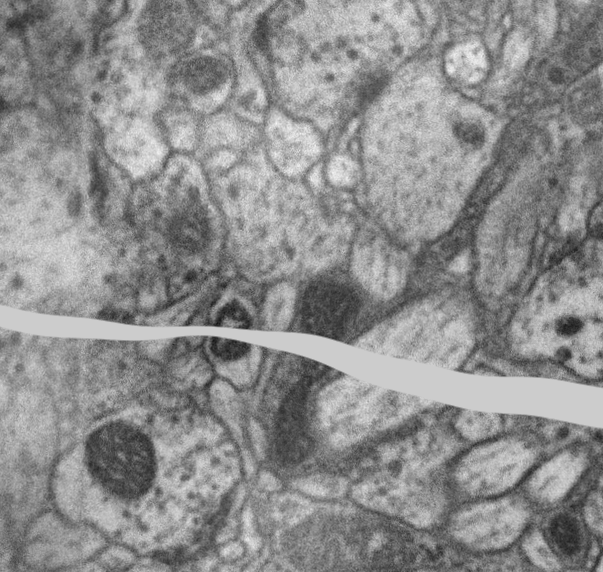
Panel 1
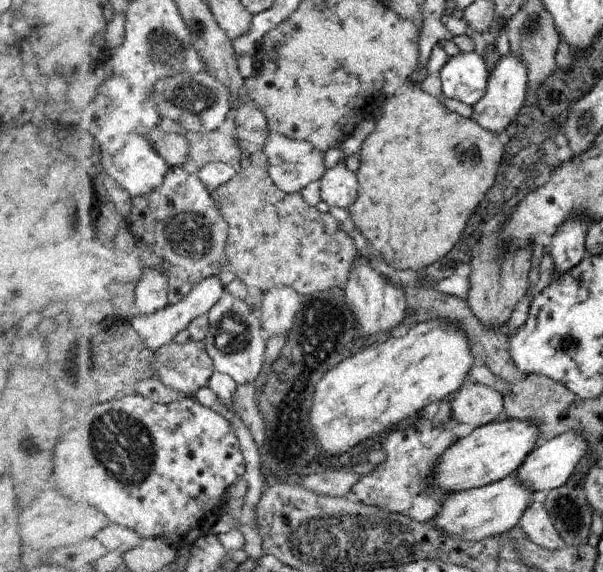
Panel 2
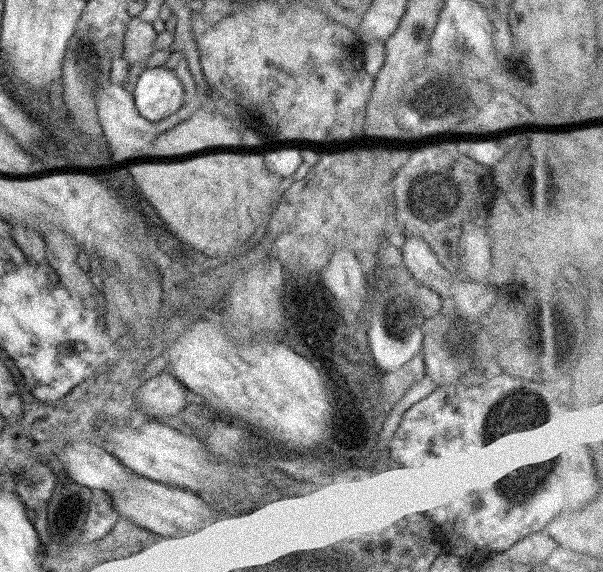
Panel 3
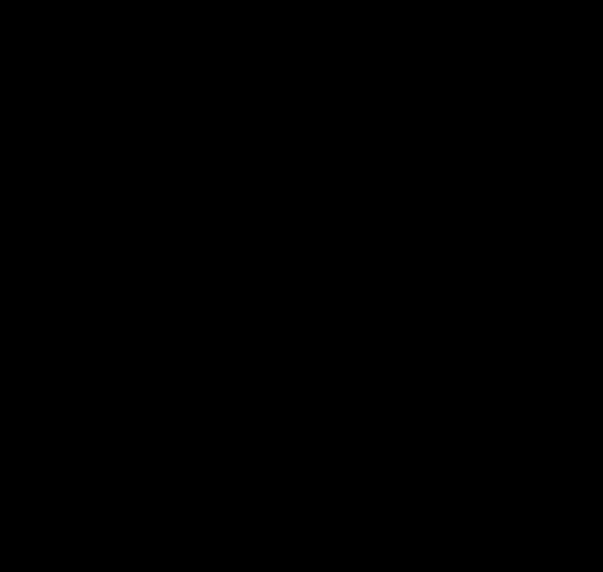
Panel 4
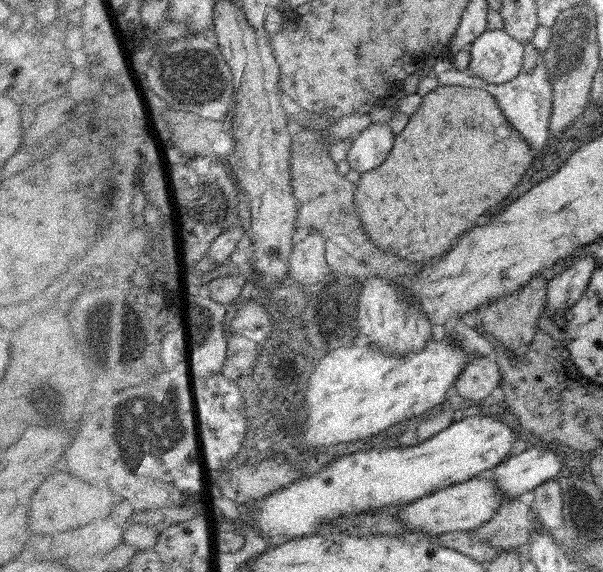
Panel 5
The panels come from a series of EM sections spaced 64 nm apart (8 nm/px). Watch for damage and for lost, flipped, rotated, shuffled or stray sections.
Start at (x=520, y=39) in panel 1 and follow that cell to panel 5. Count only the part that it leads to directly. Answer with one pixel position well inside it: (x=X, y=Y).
(x=528, y=102)

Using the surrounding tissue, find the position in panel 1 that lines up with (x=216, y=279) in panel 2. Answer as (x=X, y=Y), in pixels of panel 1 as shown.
(x=216, y=276)

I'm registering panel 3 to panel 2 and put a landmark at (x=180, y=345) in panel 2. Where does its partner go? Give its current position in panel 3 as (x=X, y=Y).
(x=451, y=324)

